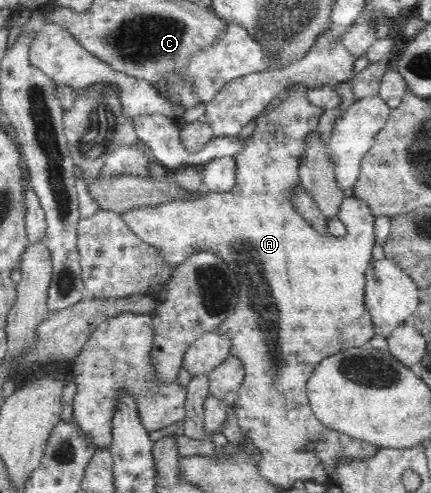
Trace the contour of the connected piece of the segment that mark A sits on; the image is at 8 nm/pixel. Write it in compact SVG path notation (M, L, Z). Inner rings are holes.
M296 83L294 86L290 86L285 92L293 91L290 95L283 99L281 103L275 106L275 108L255 118L256 127L251 136L244 140L245 146L243 150L236 154L236 185L224 193L216 193L210 191L207 193L202 192L190 192L188 199L172 199L170 203L160 203L156 207L138 207L138 209L130 209L126 213L121 214L121 218L126 222L126 225L142 240L149 243L152 247L157 249L157 253L160 254L160 258L164 261L164 264L168 268L178 268L182 263L185 263L192 255L200 250L208 250L216 253L223 262L230 267L238 277L240 283L239 290L239 303L236 305L235 310L228 319L224 319L223 323L216 331L220 334L228 337L231 341L230 354L236 356L244 366L245 378L239 390L238 400L232 405L235 410L237 419L240 419L240 423L266 423L268 415L276 419L276 415L288 415L288 411L292 415L298 415L298 417L304 417L306 423L315 425L314 437L312 437L312 448L316 450L316 456L320 458L322 464L324 464L324 470L326 470L326 476L331 477L331 473L335 470L335 467L341 462L342 458L356 458L366 459L376 453L377 447L371 443L359 439L352 439L349 435L334 431L329 427L324 426L315 417L315 414L311 410L311 405L308 400L308 393L306 392L306 383L308 377L312 375L314 367L328 355L332 353L338 353L340 349L348 349L348 347L359 347L366 345L372 337L376 335L374 327L372 326L372 319L365 306L365 291L366 291L366 271L372 261L372 250L375 244L375 219L371 209L368 207L366 201L362 201L354 196L348 196L342 201L340 205L340 211L338 211L337 217L344 223L346 227L346 235L344 237L332 236L330 233L321 235L318 233L296 210L291 204L291 191L296 186L301 185L301 177L299 174L299 165L302 159L303 151L306 149L306 138L311 131L316 130L318 127L318 119L322 117L324 109L312 105L306 97L307 89L303 83Z

